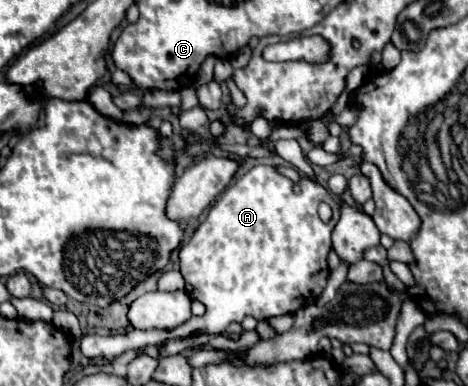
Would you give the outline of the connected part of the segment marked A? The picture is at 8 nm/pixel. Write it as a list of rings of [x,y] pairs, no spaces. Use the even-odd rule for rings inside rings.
[[[258,165],[250,169],[244,177],[232,183],[212,205],[206,221],[194,231],[190,241],[186,241],[180,249],[180,273],[186,281],[186,291],[190,297],[202,301],[206,305],[206,315],[192,317],[184,325],[174,331],[130,331],[128,335],[86,335],[80,343],[80,349],[86,357],[104,357],[112,361],[128,349],[144,347],[152,343],[162,343],[166,339],[180,339],[190,335],[194,329],[202,329],[208,333],[222,333],[232,321],[242,321],[246,315],[254,319],[272,319],[286,313],[296,313],[300,307],[310,305],[318,299],[328,281],[328,263],[326,257],[332,249],[332,229],[340,219],[340,201],[330,195],[320,183],[310,181],[308,177],[300,177],[300,189],[294,189],[294,183],[282,175],[278,175],[270,165]],[[326,201],[334,217],[326,225],[318,217],[318,205]]]

